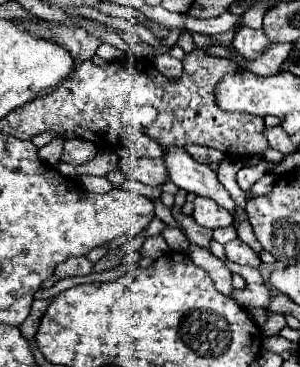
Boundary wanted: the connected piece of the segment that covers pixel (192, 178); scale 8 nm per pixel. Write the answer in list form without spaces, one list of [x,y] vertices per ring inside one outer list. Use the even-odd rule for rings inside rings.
[[[162,145],[162,159],[166,163],[168,177],[176,187],[180,187],[188,193],[210,197],[210,199],[218,201],[218,205],[222,205],[230,213],[234,213],[234,201],[232,201],[230,193],[218,181],[218,175],[210,169],[210,165],[194,161],[190,157],[190,153],[186,153],[186,149],[174,147],[174,145],[170,145],[170,147]]]

